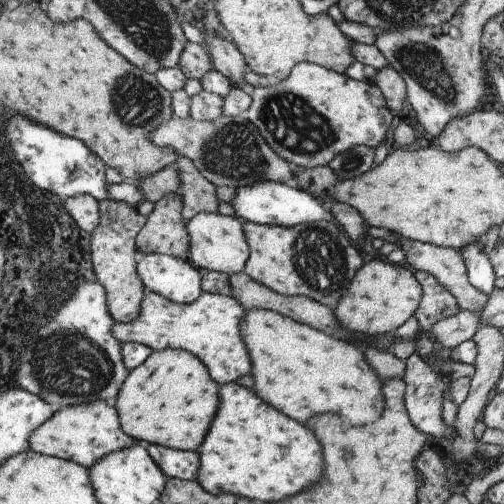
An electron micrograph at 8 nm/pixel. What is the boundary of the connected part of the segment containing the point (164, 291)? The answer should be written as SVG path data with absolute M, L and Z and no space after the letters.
M161 253L143 254L139 273L148 291L178 303L192 304L205 293L200 270L182 258Z

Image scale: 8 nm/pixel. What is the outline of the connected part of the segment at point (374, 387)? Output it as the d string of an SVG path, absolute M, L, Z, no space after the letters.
M255 309L242 322L242 334L253 358L256 392L284 414L306 422L316 414L336 412L348 418L352 426L376 422L384 408L382 382L366 362L364 350L344 340L326 336L326 332L300 323L282 312Z

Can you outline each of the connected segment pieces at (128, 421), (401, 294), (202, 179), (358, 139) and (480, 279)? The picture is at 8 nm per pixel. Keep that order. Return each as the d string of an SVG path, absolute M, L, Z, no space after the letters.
M169 348L155 351L146 362L132 370L132 378L122 386L114 405L121 411L123 429L134 440L160 443L184 451L200 451L221 409L220 390L220 384L212 378L210 367L202 358L189 350Z
M380 255L362 265L358 274L350 282L349 290L342 300L334 306L334 316L342 328L368 336L393 334L400 328L422 300L422 287L411 272L404 266L390 263Z
M182 156L179 163L183 179L180 193L185 200L186 223L203 213L219 213L222 204L218 198L218 186L206 178L194 160Z
M302 62L293 71L290 78L270 86L255 90L253 106L246 117L265 135L282 158L300 168L326 166L344 150L354 146L370 146L376 149L378 144L389 140L398 117L389 109L380 87L374 82L362 82L349 75L329 70L328 67Z
M476 240L472 244L468 244L466 248L462 248L462 258L466 265L466 270L470 284L474 288L478 288L480 292L486 292L490 296L494 290L494 280L497 276L494 274L489 255L483 252L484 240Z

